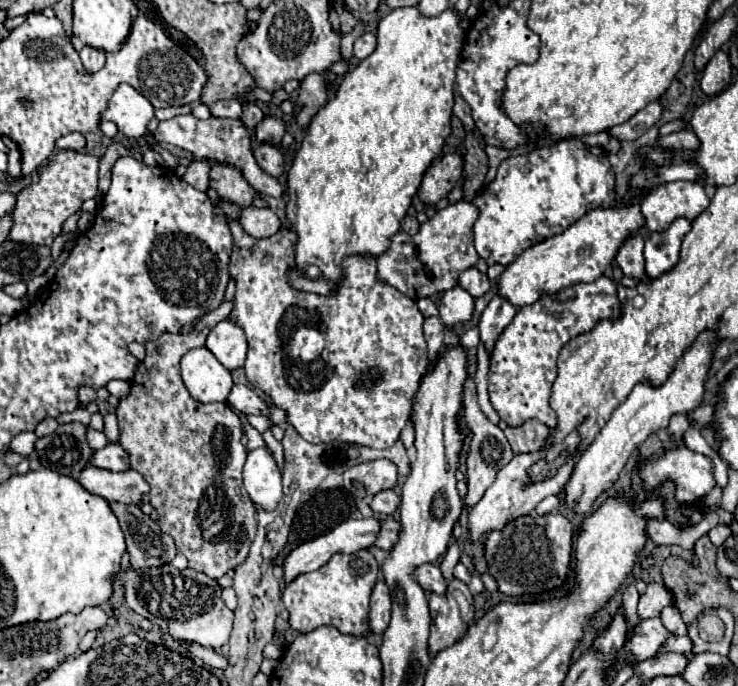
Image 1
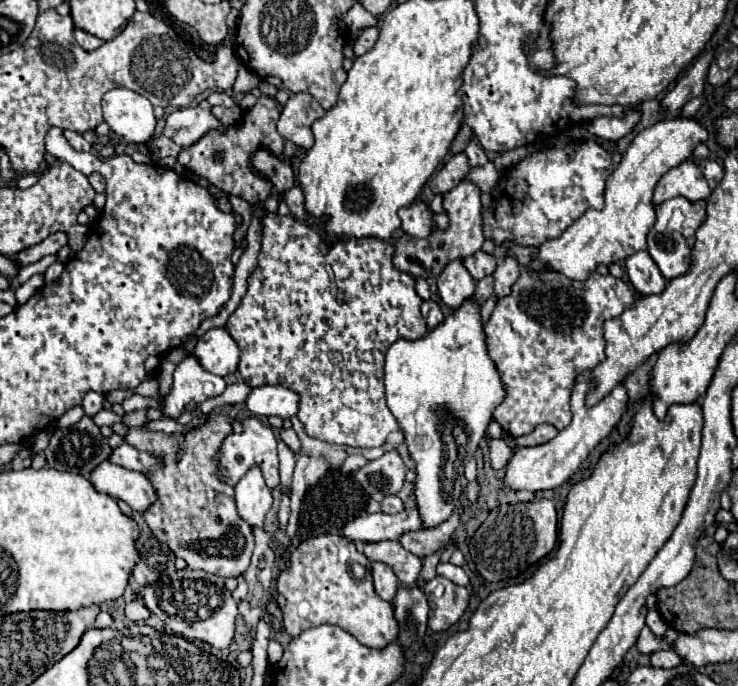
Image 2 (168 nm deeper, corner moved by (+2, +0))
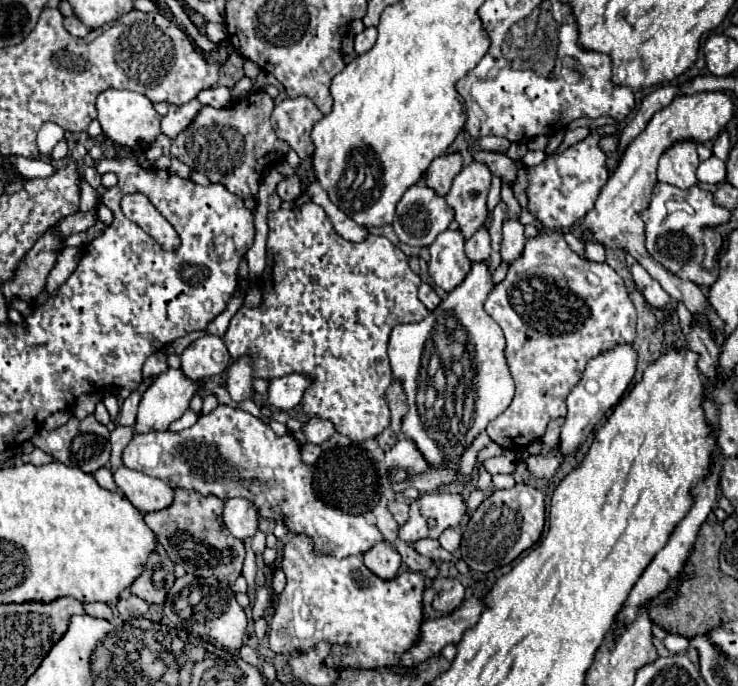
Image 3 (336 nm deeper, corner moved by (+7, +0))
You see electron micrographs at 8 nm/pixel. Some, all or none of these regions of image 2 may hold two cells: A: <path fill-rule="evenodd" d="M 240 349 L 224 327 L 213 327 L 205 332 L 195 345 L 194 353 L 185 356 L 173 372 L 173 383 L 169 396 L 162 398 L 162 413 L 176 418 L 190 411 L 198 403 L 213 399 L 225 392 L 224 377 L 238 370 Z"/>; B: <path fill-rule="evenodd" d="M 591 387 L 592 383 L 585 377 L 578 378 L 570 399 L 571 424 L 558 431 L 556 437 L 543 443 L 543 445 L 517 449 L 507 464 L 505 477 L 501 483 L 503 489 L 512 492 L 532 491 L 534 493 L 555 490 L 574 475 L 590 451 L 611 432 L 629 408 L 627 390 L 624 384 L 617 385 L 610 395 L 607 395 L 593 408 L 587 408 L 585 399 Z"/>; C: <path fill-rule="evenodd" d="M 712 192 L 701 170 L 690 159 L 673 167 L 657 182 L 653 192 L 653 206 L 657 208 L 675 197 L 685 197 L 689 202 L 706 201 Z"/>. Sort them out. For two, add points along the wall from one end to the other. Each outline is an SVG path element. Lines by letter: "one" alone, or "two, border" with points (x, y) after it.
A: two, border (194, 353), (194, 356), (209, 371), (223, 377)
B: one
C: one

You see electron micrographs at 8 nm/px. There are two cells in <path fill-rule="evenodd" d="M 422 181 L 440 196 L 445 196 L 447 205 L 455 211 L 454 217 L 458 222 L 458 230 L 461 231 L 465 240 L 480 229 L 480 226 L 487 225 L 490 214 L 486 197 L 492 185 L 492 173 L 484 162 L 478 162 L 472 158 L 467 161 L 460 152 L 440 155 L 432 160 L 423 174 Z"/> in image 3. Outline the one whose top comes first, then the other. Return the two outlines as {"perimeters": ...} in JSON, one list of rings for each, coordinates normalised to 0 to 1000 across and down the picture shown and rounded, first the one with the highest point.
{"perimeters":[[[[623,222],[596,226],[596,229],[585,233],[573,254],[572,264],[596,286],[604,286],[618,255],[627,246],[631,235],[631,229]]],[[[634,232],[618,255],[608,281],[603,286],[606,299],[617,308],[621,335],[634,350],[650,329],[664,319],[659,297],[667,270],[667,252],[656,236]]]]}

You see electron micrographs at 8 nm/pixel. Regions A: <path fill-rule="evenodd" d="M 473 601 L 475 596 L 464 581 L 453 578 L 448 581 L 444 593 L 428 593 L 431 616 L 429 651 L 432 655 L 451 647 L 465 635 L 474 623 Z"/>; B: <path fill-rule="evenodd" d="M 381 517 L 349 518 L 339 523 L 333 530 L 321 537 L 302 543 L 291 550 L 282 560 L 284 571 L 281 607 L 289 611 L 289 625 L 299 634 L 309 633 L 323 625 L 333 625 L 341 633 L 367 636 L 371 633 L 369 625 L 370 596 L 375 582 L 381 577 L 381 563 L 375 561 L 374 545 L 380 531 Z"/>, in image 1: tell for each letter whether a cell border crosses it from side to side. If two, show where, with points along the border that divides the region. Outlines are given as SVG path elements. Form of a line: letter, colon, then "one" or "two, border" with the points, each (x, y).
A: one
B: two, border (372, 550), (363, 548), (348, 554), (335, 553), (315, 570), (302, 572), (283, 583)

